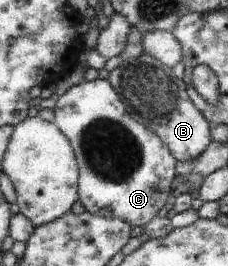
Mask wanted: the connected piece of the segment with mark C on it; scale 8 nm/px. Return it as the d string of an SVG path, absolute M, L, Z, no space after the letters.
M99 78L83 81L70 88L57 99L53 111L55 115L53 122L69 141L72 141L77 154L76 158L80 165L78 194L85 211L104 214L105 217L109 215L118 217L133 227L143 226L151 221L157 215L157 211L167 203L171 195L171 181L176 176L174 172L176 159L169 153L159 136L148 126L144 126L141 120L134 119L113 86L109 85L107 80Z

